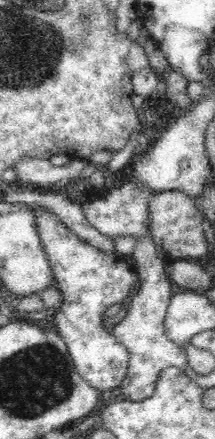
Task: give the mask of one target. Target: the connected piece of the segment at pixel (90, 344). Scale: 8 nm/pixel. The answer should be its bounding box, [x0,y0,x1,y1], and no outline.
[38,206,138,392]

